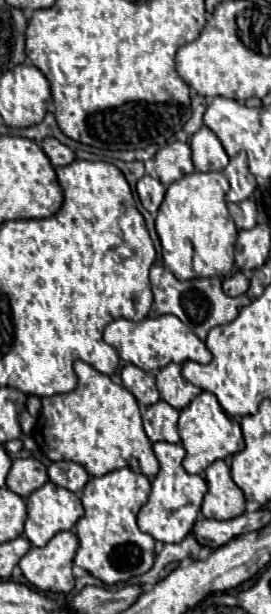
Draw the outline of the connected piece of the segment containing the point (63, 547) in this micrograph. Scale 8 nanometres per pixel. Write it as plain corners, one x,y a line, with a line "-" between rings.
59,532
55,534
47,546
43,548
31,548
19,562
19,568
23,572
23,576
37,588
43,592
55,592
55,594
69,594
71,588
75,586
75,576
71,572
73,568
73,556
79,548
79,540
73,532

